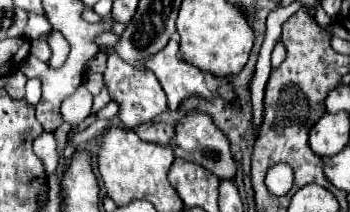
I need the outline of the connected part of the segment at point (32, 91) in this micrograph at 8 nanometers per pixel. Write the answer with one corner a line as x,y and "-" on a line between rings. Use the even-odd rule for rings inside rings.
35,78
35,80
29,80
27,82
27,94
25,94
25,100
29,106
35,106
41,98
41,82

